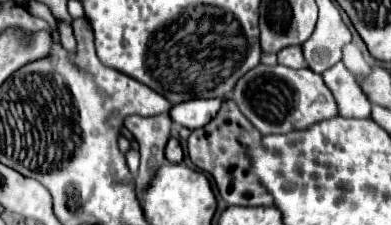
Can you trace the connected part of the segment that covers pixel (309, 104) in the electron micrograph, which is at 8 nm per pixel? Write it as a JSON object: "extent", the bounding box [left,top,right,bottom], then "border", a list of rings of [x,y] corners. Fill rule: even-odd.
{"extent":[231,64,339,134],"border":[[[259,64],[249,70],[235,86],[231,96],[239,110],[261,134],[279,134],[287,130],[305,130],[315,122],[339,116],[335,98],[327,90],[323,78],[311,70],[293,70],[287,66]]]}

